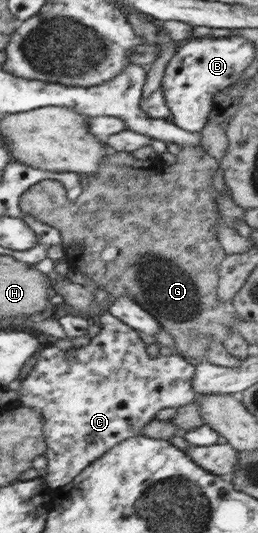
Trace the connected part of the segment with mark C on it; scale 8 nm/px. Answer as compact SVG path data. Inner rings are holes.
M107 309L101 312L103 330L83 347L63 350L51 344L43 349L34 370L23 381L19 390L23 407L35 408L45 416L45 434L49 445L48 474L46 482L53 489L61 489L72 484L87 468L103 459L107 453L127 440L146 434L146 429L157 420L159 412L165 408L181 408L198 400L195 390L195 375L198 366L187 362L183 354L151 356L147 342L138 330L123 322Z

